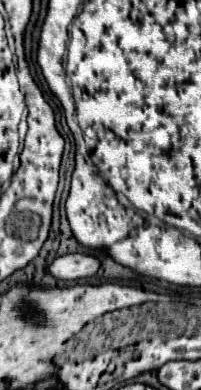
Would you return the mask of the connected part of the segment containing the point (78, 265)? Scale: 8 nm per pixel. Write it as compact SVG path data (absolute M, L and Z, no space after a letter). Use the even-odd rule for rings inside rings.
M70 253L56 257L48 267L46 273L60 279L60 281L76 281L84 277L92 277L100 267L100 261L90 255Z

